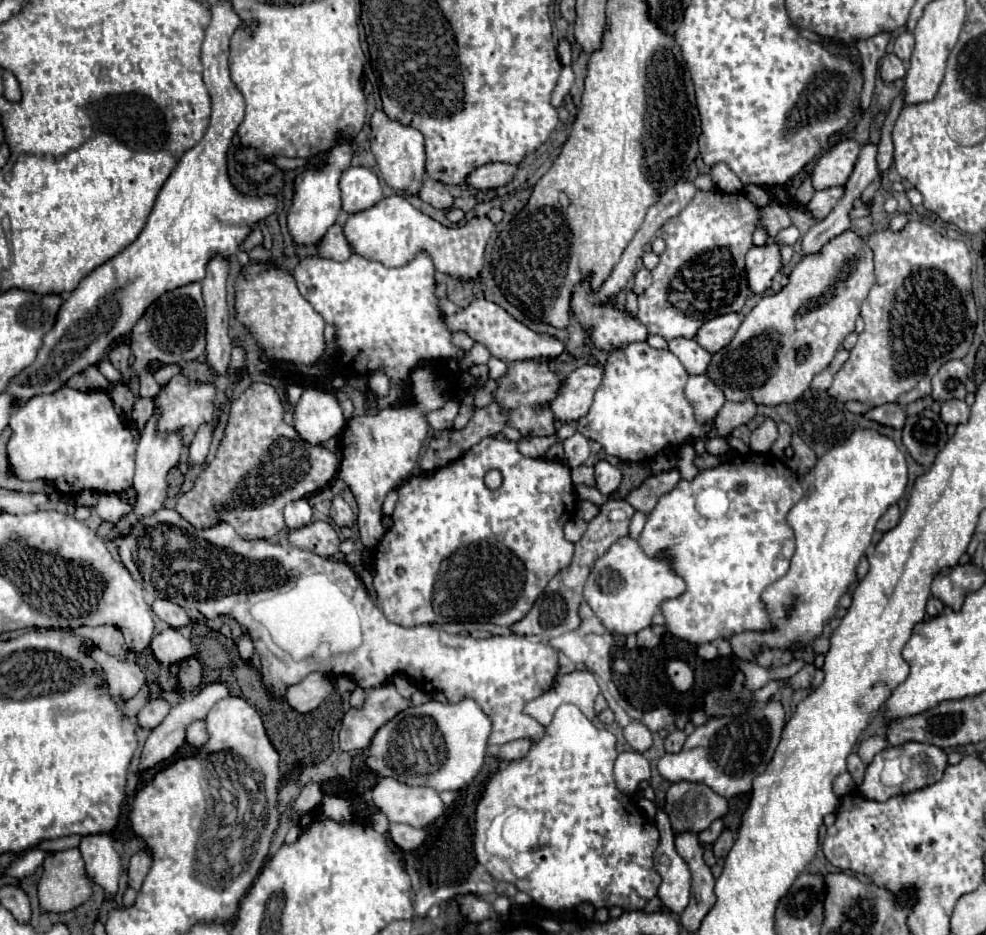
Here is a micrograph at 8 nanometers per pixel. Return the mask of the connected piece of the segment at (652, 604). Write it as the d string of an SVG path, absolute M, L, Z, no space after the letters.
M623 536L595 562L585 584L585 602L609 632L627 636L651 626L651 618L659 612L661 602L677 598L683 590L685 582L671 570L667 560L649 558L637 540Z

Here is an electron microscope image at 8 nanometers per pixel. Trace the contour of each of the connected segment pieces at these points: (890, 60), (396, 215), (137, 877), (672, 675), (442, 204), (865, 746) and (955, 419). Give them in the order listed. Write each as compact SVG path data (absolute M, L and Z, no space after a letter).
M885 54L879 62L879 74L883 78L883 82L893 82L897 78L905 76L905 64L903 60L899 60L895 54Z
M393 194L363 212L351 214L343 226L343 234L355 254L367 260L381 262L387 268L399 268L411 262L417 252L427 250L439 272L451 274L461 280L475 280L483 268L485 246L493 228L495 224L487 216L473 218L467 224L459 224L453 228L441 226L433 218L413 208L405 196Z
M139 850L131 856L131 862L129 862L129 886L133 890L139 890L147 872L151 868L151 856L147 854L147 850Z
M671 660L667 664L667 678L673 686L681 686L681 688L693 686L693 670L689 670L689 666L681 660Z
M425 178L423 180L423 188L419 192L419 198L427 204L431 204L433 208L439 208L439 210L449 210L453 208L453 196L447 192L445 186L441 186L437 180L431 180L431 178Z
M877 736L877 738L865 738L865 740L859 744L857 754L859 754L859 758L861 758L865 764L871 764L873 756L875 756L877 752L883 752L887 746L889 746L889 744L887 744L887 740L885 740L883 736Z
M945 400L941 402L941 420L945 424L965 424L969 420L969 406L965 400Z

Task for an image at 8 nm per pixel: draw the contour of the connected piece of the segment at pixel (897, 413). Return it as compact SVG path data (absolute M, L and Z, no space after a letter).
M881 404L865 412L865 418L875 420L881 426L891 426L891 428L903 428L905 424L905 412L897 404Z

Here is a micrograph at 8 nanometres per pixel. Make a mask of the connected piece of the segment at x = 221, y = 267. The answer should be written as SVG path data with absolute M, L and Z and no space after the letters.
M213 256L207 262L207 274L201 280L207 312L207 360L217 374L225 374L231 360L231 340L227 334L229 312L225 302L227 274L229 260L225 256Z

